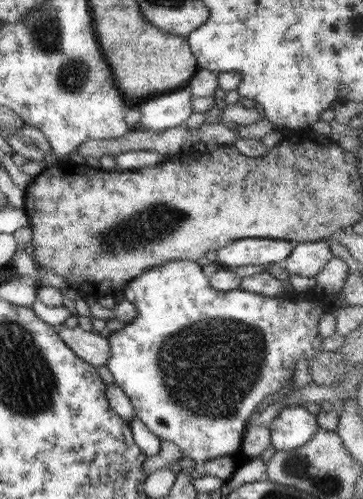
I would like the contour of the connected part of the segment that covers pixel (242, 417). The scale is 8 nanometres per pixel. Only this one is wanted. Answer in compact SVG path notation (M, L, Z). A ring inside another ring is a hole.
M183 259L167 261L135 277L125 285L121 293L136 306L138 315L134 318L134 321L126 323L123 328L112 332L107 337L110 342L111 356L106 367L112 372L116 385L122 389L125 395L130 397L135 418L140 419L148 430L158 436L160 441L164 439L164 441L174 443L182 451L182 458L194 461L199 467L206 461L212 461L212 459L218 459L218 457L224 457L224 455L239 456L243 433L250 417L256 414L258 405L269 395L274 396L286 387L288 381L293 378L295 365L299 359L305 357L311 360L323 350L323 338L318 332L318 322L322 319L324 313L331 311L332 304L329 301L330 298L314 294L313 291L307 295L297 295L292 298L270 297L240 288L232 291L218 291L210 285L209 277L204 275L202 267L197 262L184 261Z

